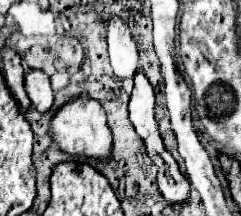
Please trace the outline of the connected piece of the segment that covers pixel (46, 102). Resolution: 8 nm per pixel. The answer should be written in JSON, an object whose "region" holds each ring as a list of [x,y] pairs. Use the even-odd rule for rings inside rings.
{"region":[[[28,69],[28,73],[24,75],[24,87],[34,109],[38,109],[40,113],[46,113],[52,107],[54,93],[50,87],[50,79],[44,71]]]}

